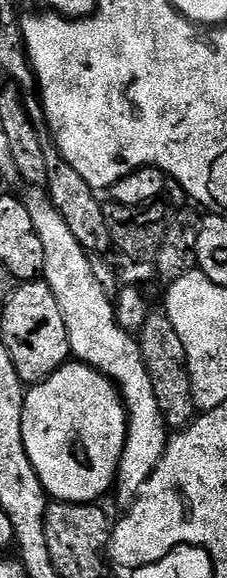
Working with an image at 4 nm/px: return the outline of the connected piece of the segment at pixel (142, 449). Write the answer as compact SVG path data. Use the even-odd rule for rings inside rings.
M39 194L26 197L25 203L44 247L43 281L53 292L65 320L71 355L78 363L96 368L114 384L127 412L127 437L119 459L117 492L119 488L119 500L123 506L130 505L142 493L149 474L153 474L169 443L169 432L163 422L161 406L157 406L153 394L149 370L141 358L138 339L117 322L114 303L105 298L102 281L93 274L90 255L70 233L69 226L51 200Z

